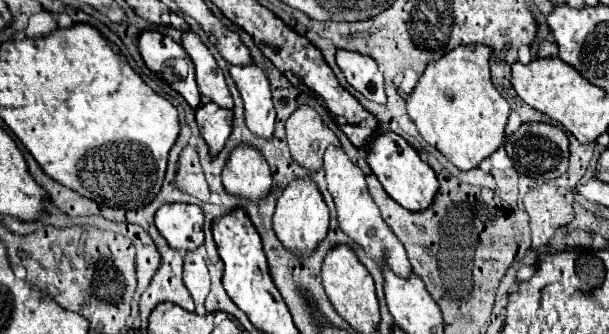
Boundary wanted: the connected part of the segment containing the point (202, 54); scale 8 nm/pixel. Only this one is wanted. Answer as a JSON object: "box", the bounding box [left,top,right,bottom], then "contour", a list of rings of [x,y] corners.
{"box":[181,32,233,110],"contour":[[[185,32],[181,44],[195,64],[195,80],[197,80],[201,96],[215,102],[221,108],[233,110],[233,98],[225,84],[223,70],[217,66],[215,58],[207,50],[207,46],[199,40],[199,36],[195,32]]]}

